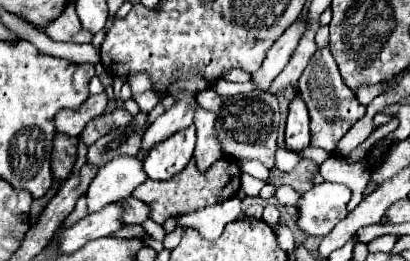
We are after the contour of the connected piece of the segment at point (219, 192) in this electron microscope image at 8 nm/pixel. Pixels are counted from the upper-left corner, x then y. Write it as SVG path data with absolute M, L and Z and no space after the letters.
M222 156L220 160L216 160L206 172L200 172L196 162L190 162L190 166L186 166L186 170L182 170L182 174L178 174L178 178L166 180L166 182L154 182L154 180L146 180L142 182L132 196L140 198L142 202L146 202L150 206L150 218L158 224L166 222L166 218L170 216L178 216L178 214L192 214L198 212L202 208L218 204L222 200L228 200L230 196L236 196L236 192L240 190L240 164L238 160L230 160L228 156Z

